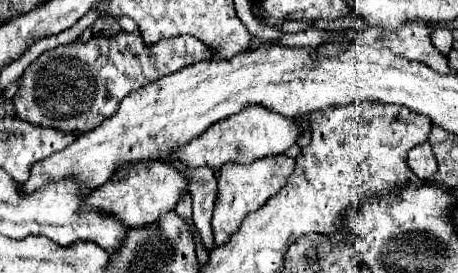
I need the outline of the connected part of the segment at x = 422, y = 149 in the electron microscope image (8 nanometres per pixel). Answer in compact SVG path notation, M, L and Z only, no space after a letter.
M419 143L407 153L407 165L409 169L419 177L427 179L435 173L435 157L431 155L431 145L429 143Z

